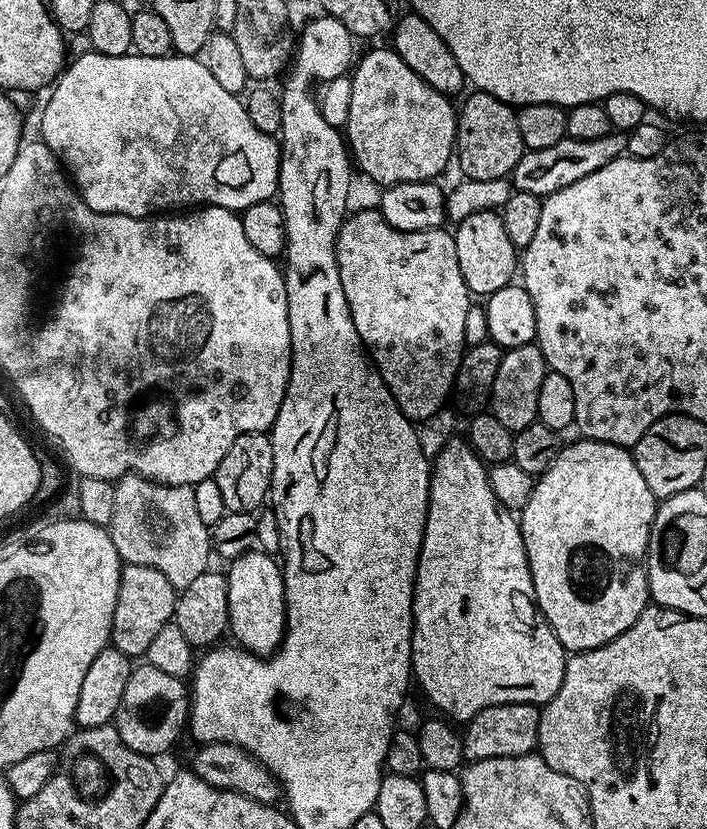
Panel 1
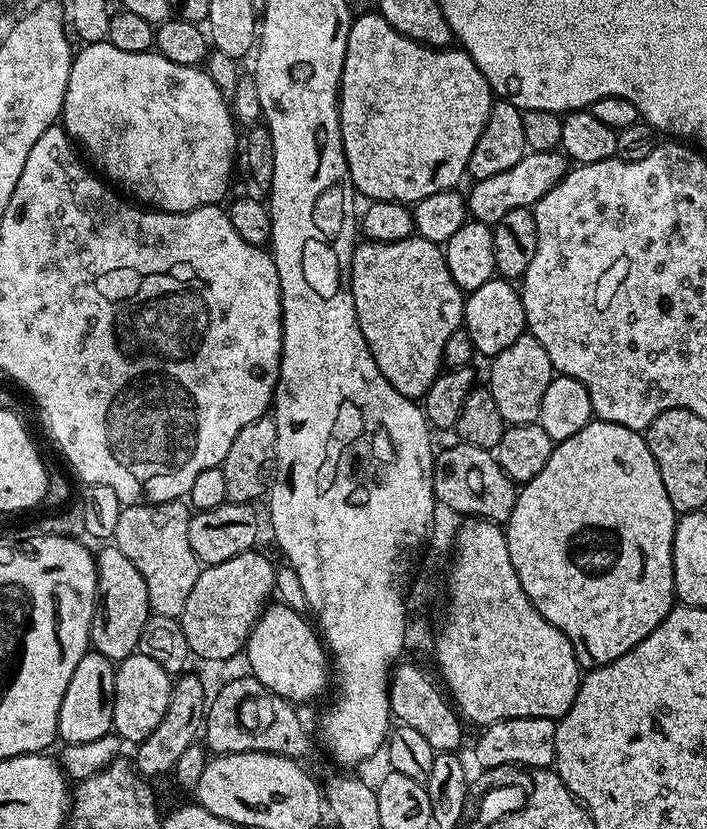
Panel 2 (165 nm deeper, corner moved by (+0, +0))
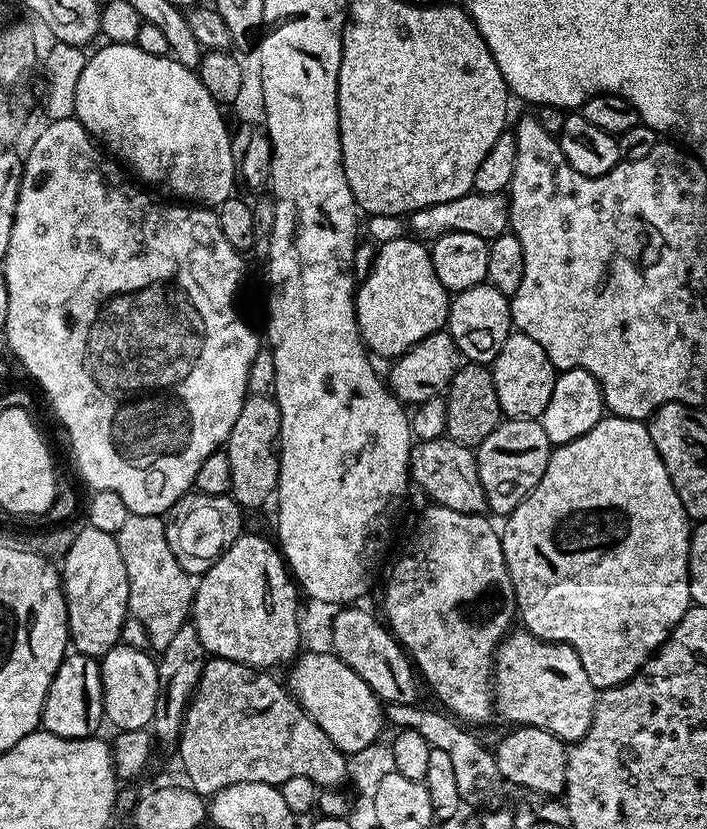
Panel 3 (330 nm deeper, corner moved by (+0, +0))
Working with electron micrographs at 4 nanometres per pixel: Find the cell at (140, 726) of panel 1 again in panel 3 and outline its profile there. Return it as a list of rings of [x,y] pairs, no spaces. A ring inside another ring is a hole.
[[[118,643],[110,649],[106,655],[99,657],[98,663],[100,665],[100,677],[102,678],[102,702],[104,703],[104,719],[110,725],[113,724],[113,729],[125,732],[126,730],[138,730],[139,728],[148,728],[152,723],[152,719],[154,718],[154,710],[158,706],[158,690],[160,687],[158,686],[158,670],[156,669],[157,661],[155,659],[151,660],[151,655],[148,652],[143,652],[142,650],[134,650],[130,646],[126,646],[125,644]]]

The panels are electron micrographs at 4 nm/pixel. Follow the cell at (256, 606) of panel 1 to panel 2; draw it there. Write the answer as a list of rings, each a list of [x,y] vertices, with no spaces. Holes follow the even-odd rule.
[[[279,602],[269,603],[252,628],[246,645],[247,671],[262,682],[262,686],[297,705],[318,699],[324,687],[330,684],[329,653],[317,629],[304,619],[301,613],[290,610],[290,606]]]

